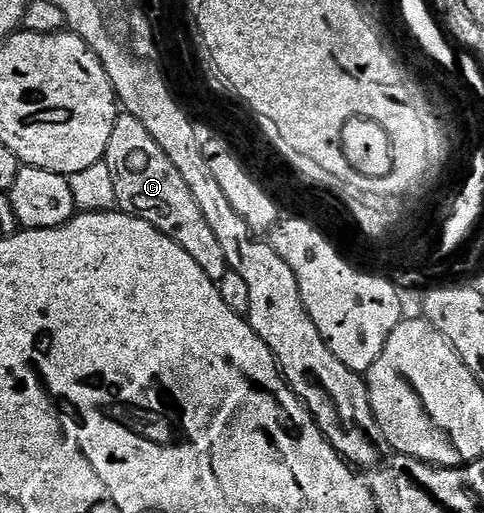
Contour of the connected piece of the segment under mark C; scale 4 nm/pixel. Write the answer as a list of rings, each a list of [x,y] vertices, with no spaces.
[[[118,114],[112,125],[112,137],[108,137],[104,162],[112,173],[117,210],[148,221],[148,225],[176,241],[176,245],[180,245],[180,249],[184,249],[184,253],[188,253],[188,257],[192,257],[192,261],[196,261],[196,265],[200,265],[200,269],[204,269],[210,279],[217,281],[224,277],[228,268],[220,241],[216,241],[208,221],[204,221],[204,213],[200,213],[200,205],[196,205],[176,165],[168,161],[164,149],[160,149],[160,145],[148,137],[148,129],[144,129],[136,117]]]

